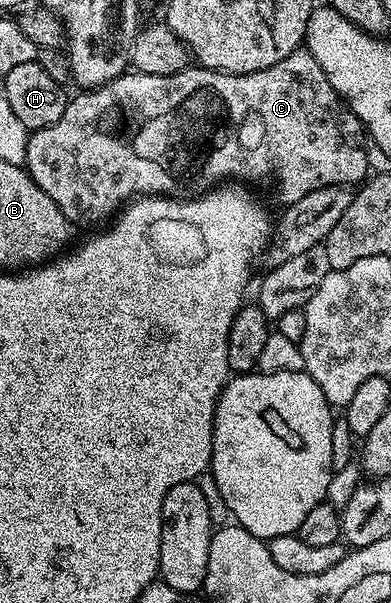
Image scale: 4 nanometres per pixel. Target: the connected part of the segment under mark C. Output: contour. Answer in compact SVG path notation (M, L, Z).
M300 47L285 55L285 59L281 59L281 63L273 63L273 67L265 67L252 73L218 73L215 69L202 67L188 67L173 75L145 75L128 71L109 84L99 86L98 89L79 91L76 94L76 97L72 96L68 100L65 111L61 119L57 119L57 123L44 129L36 129L28 136L25 162L27 174L33 179L33 183L37 183L37 187L41 187L41 191L45 191L45 195L49 195L49 199L53 199L53 203L57 203L57 207L61 207L61 211L76 226L95 225L103 220L106 222L112 215L118 214L124 205L140 197L191 199L230 181L235 183L255 181L262 173L275 173L275 189L279 192L284 206L297 203L299 199L311 191L317 191L318 188L330 185L355 187L369 177L367 163L369 141L365 136L364 127L347 102L337 91L333 91L325 71L321 71L321 63L313 59L313 55L306 47Z

